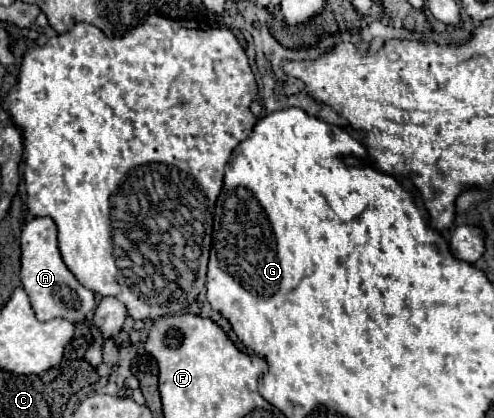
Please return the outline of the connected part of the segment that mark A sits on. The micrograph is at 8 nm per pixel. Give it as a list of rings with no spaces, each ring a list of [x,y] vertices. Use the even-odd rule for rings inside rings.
[[[49,216],[33,218],[21,232],[21,282],[39,320],[61,316],[77,324],[95,308],[95,294],[81,286],[73,272],[65,266],[57,246],[57,226]]]

